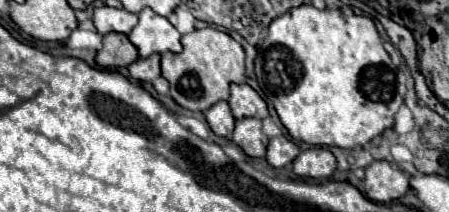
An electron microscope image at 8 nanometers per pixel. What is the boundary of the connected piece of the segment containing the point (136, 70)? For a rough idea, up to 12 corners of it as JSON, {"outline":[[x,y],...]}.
{"outline":[[160,55],[140,57],[128,67],[136,81],[160,75]]}

